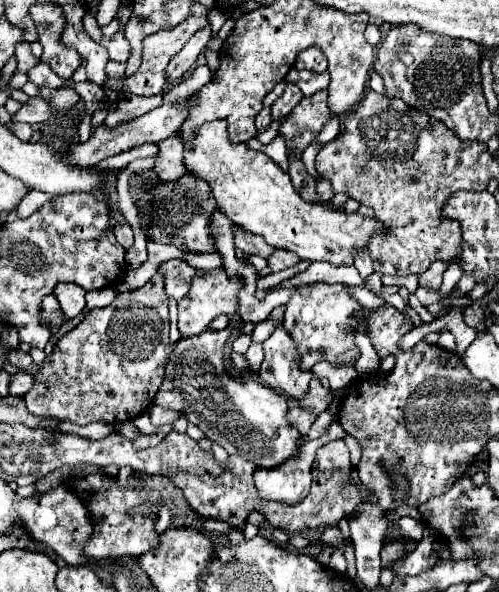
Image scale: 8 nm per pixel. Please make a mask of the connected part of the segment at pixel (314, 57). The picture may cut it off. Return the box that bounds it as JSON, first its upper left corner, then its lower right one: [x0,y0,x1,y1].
[295,48,327,74]

